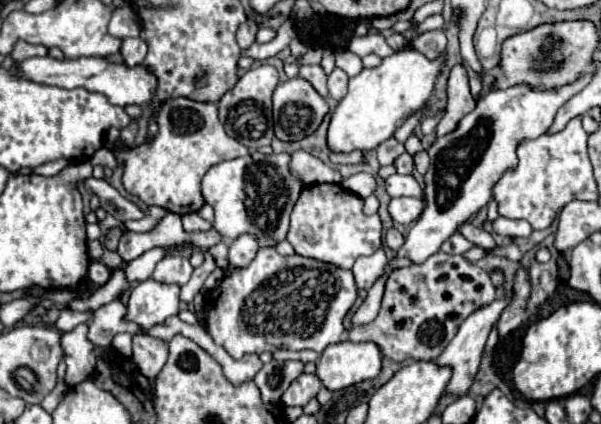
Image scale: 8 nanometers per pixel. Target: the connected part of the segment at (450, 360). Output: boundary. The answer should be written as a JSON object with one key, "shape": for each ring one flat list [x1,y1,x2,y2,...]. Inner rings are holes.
{"shape":[[506,292,504,298,498,298,498,300,492,302,490,306,484,306,484,308,476,310,474,314,470,314,470,316,462,322,462,326,460,326,458,334,454,336,454,340,446,346,446,350,444,350,444,352,440,354,440,358,436,360,438,366,448,366,448,368,452,368,452,378,450,378,450,382,448,382,448,386,446,386,446,394,462,396,462,394,468,394,468,392,470,392,470,386,472,386,474,376,476,376,478,366,480,366,480,356,482,356,482,350,484,350,486,338,488,338,492,326,498,322,498,318,500,318,502,310,506,308,508,300,510,300,510,292]]}

